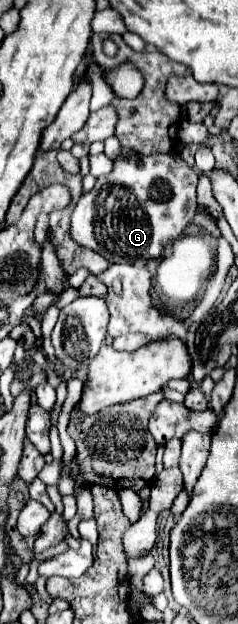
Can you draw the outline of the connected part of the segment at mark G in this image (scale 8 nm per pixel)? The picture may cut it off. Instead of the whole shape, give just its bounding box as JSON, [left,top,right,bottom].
[71,154,197,264]

